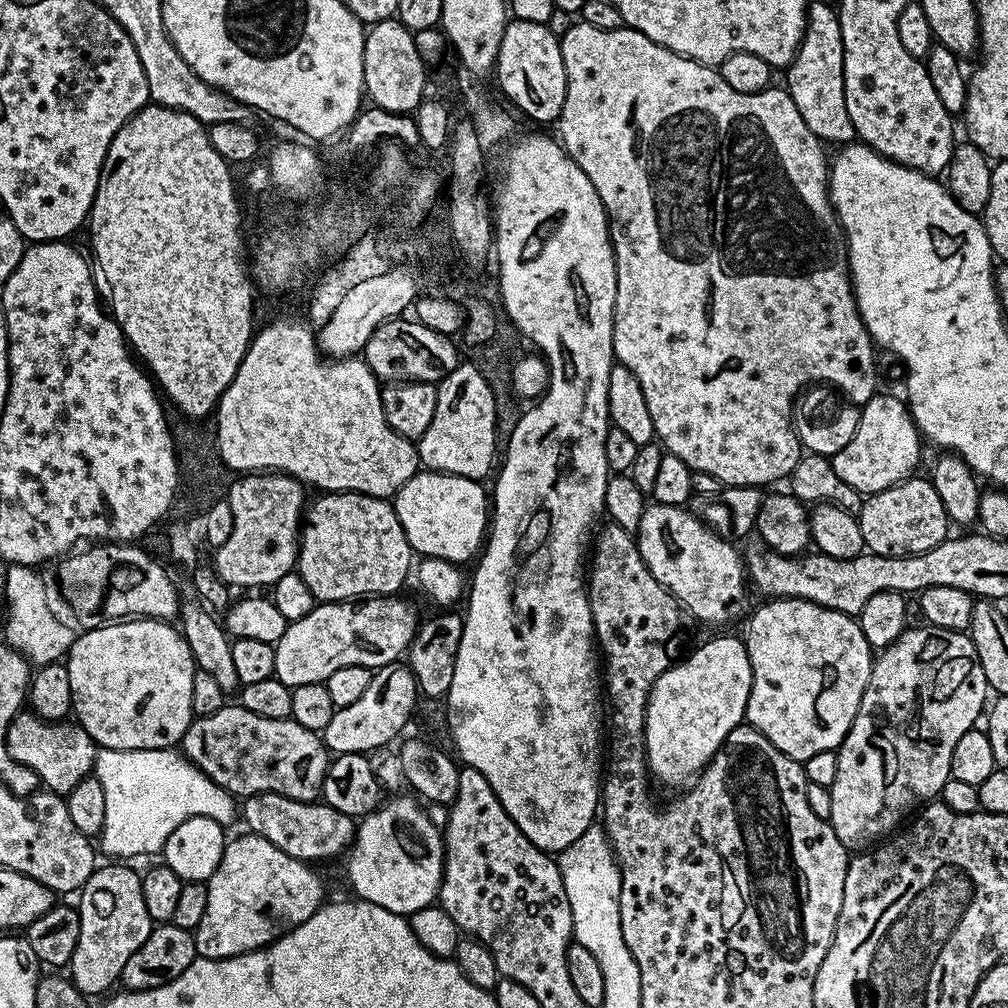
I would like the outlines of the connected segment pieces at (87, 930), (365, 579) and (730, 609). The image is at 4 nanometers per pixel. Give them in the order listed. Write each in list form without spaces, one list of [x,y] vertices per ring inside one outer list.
[[[108,862],[105,868],[104,865],[97,867],[78,892],[81,930],[70,963],[70,979],[88,998],[103,997],[109,991],[107,988],[119,981],[122,966],[150,938],[154,927],[142,898],[141,873],[124,864],[127,863]]]
[[[333,492],[331,494],[317,495],[317,500],[307,505],[302,516],[302,531],[298,537],[298,555],[296,557],[296,568],[300,573],[302,582],[310,586],[310,590],[316,595],[320,602],[352,602],[357,598],[375,598],[378,596],[391,596],[399,593],[400,587],[404,584],[404,579],[410,576],[414,568],[414,553],[406,534],[402,530],[402,522],[398,522],[396,509],[387,499],[378,496],[367,496],[361,492]]]
[[[649,503],[634,535],[650,574],[654,574],[689,617],[704,624],[728,624],[743,614],[746,564],[742,552],[740,556],[733,541],[723,540],[710,531],[687,507]]]

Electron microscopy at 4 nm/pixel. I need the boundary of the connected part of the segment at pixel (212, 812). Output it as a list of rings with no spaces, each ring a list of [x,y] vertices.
[[[175,747],[146,750],[100,748],[96,754],[94,774],[102,782],[102,790],[106,790],[106,822],[98,837],[98,848],[108,858],[144,856],[147,852],[163,853],[166,838],[170,838],[170,834],[174,834],[174,830],[178,830],[178,826],[190,818],[209,816],[214,818],[214,822],[228,826],[238,816],[238,804],[232,793],[218,786],[218,782],[190,763],[183,751]]]

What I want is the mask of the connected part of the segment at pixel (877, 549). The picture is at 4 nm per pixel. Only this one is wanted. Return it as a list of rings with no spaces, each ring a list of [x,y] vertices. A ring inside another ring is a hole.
[[[909,478],[881,492],[871,493],[858,513],[864,547],[873,556],[922,554],[949,539],[950,521],[931,479]]]

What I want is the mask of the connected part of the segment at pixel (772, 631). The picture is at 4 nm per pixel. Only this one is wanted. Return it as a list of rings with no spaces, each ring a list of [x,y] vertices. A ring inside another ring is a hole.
[[[769,599],[752,616],[748,624],[748,657],[752,667],[752,689],[748,699],[747,723],[770,738],[782,754],[801,762],[814,758],[814,754],[836,752],[846,738],[874,659],[874,649],[866,642],[859,623],[853,617],[818,606],[805,600]]]

